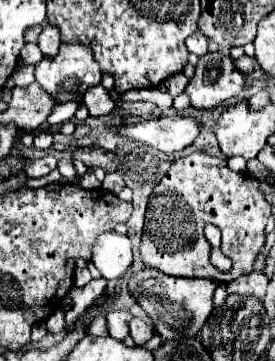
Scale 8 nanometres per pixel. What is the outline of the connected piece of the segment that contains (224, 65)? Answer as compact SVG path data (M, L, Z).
M210 52L200 58L196 74L186 86L190 106L196 110L212 110L236 96L244 86L244 76L234 68L232 60L222 52Z

